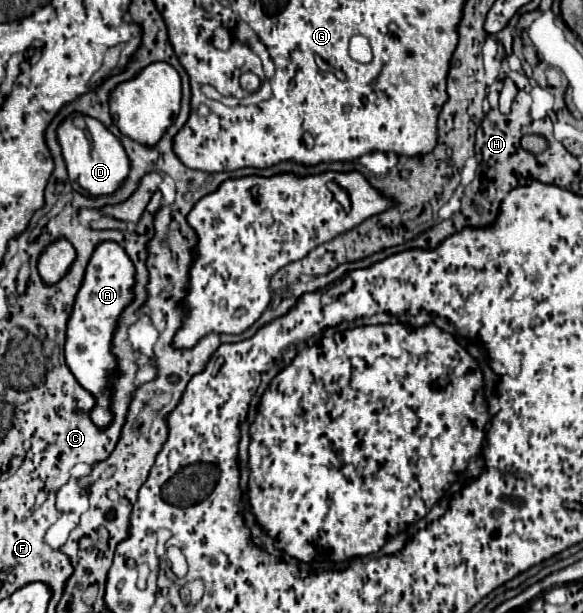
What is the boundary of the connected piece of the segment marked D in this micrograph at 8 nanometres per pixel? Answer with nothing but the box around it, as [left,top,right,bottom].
[58,117,130,197]

